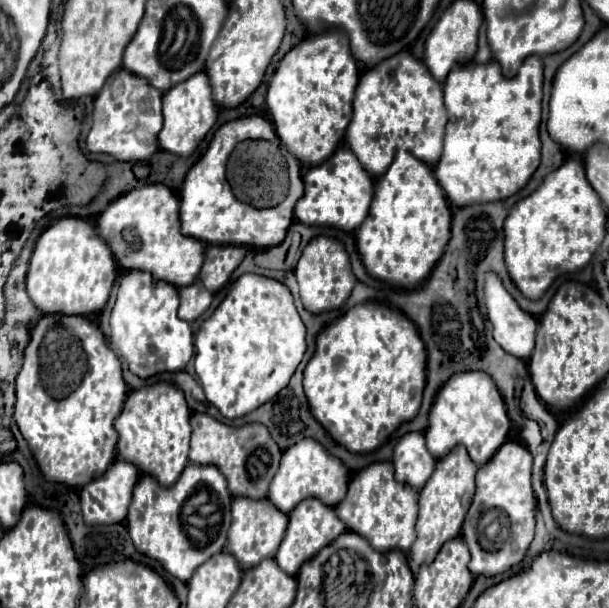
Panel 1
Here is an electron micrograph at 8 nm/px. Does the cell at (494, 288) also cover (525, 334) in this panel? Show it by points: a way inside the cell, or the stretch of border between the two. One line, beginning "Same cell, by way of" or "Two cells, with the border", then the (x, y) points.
Same cell, by way of (508, 332)

